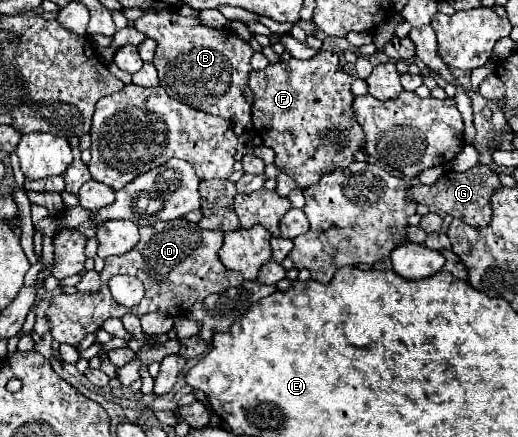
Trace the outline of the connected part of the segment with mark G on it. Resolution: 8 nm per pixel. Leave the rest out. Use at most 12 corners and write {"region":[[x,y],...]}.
{"region":[[476,165],[410,187],[410,201],[484,229],[498,175]]}

